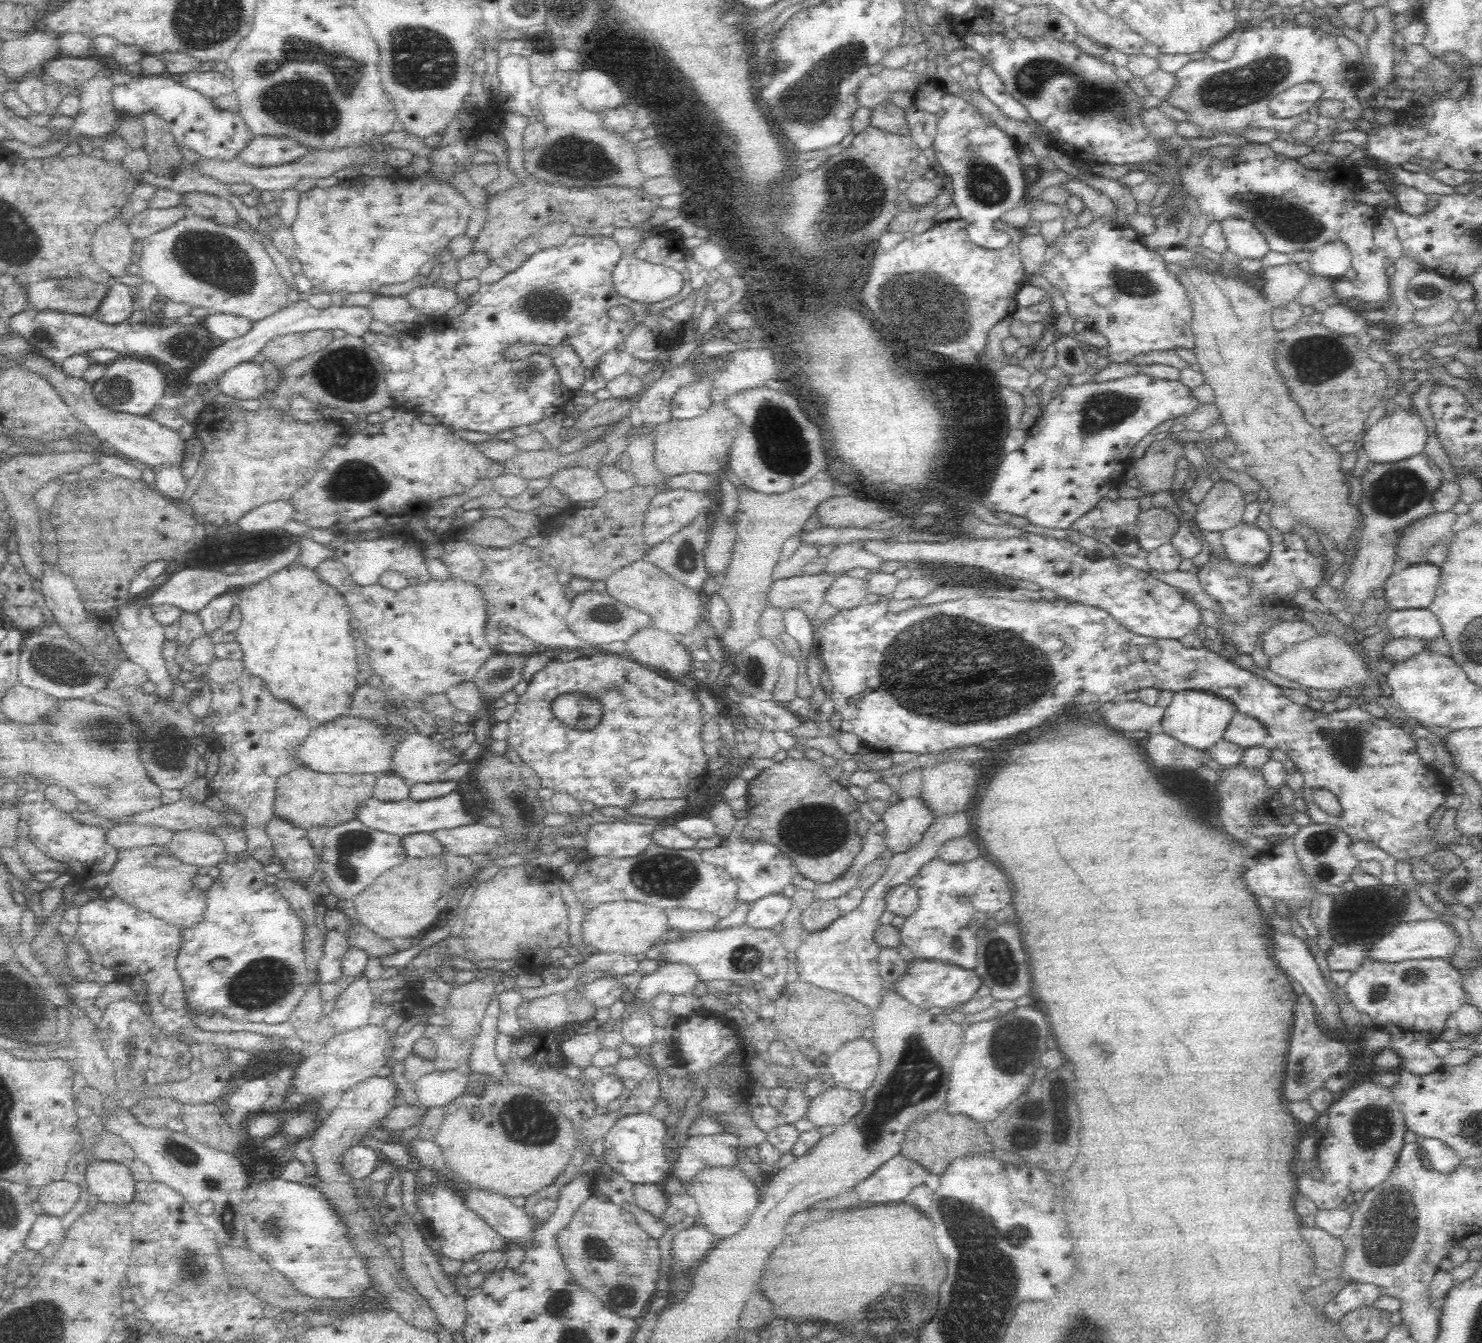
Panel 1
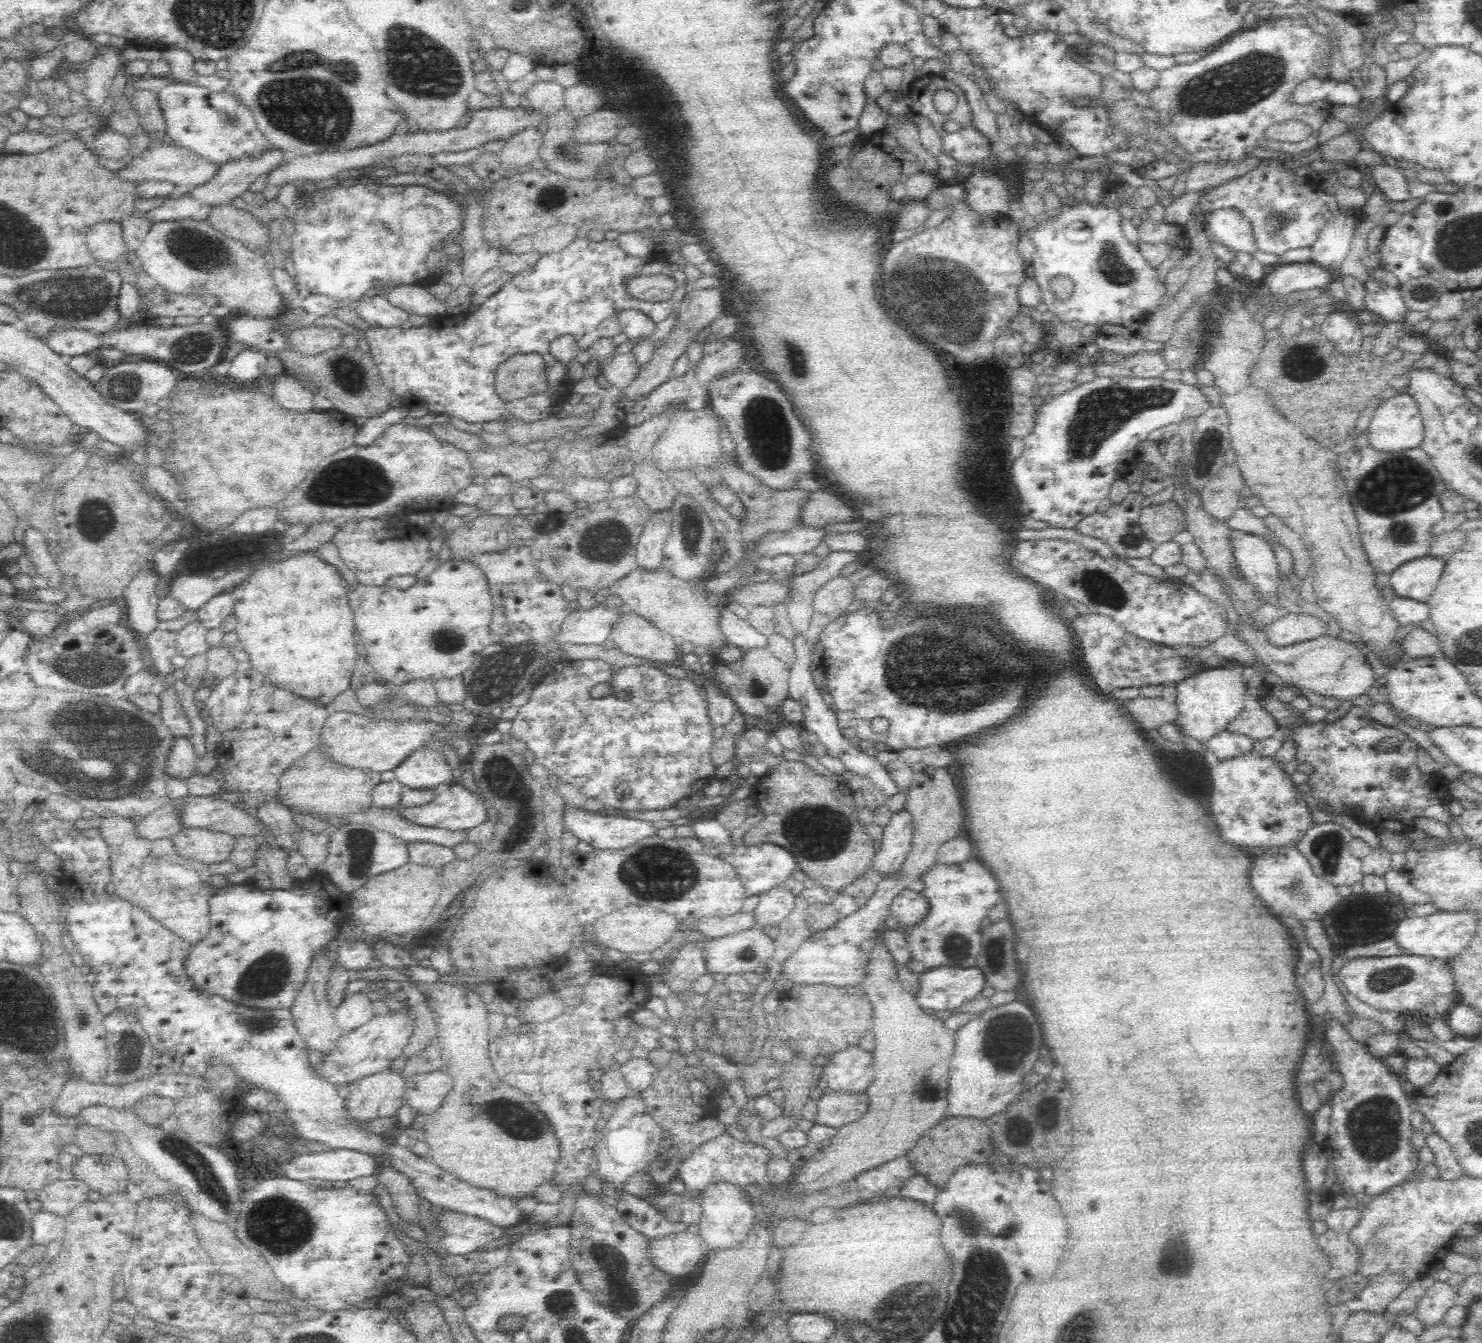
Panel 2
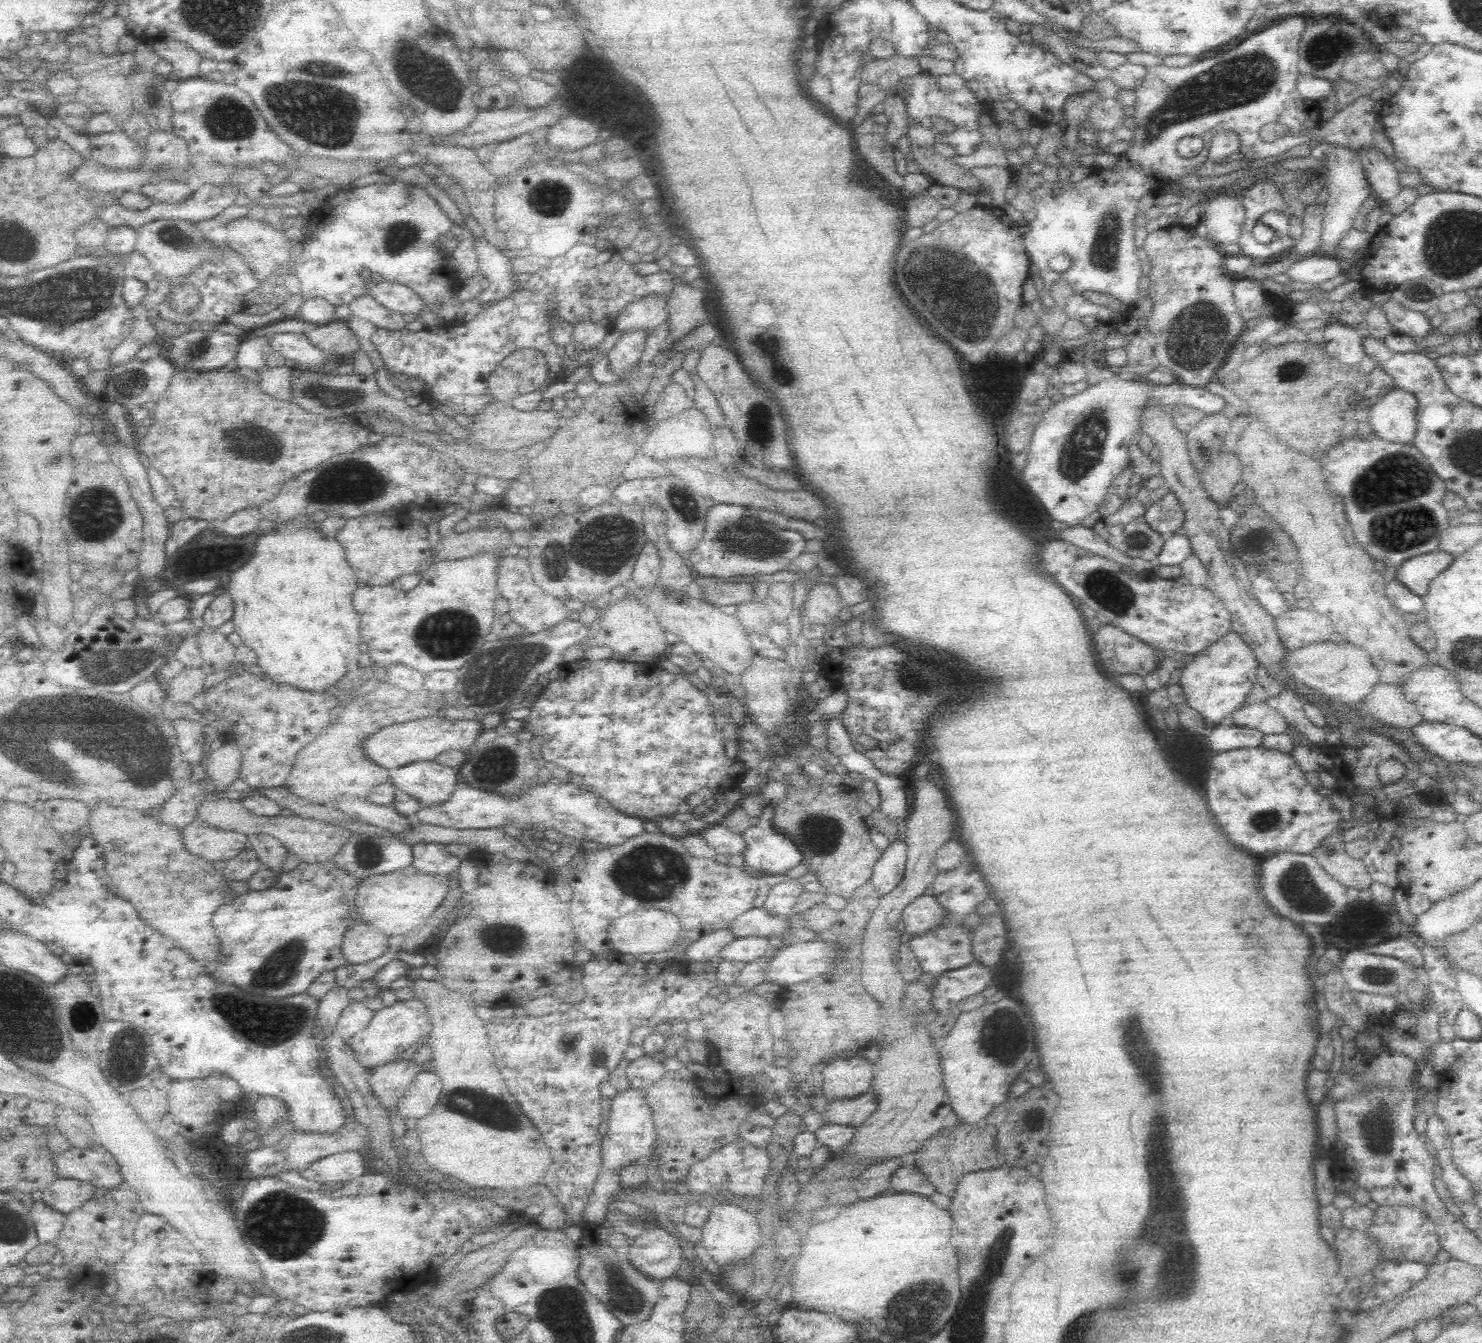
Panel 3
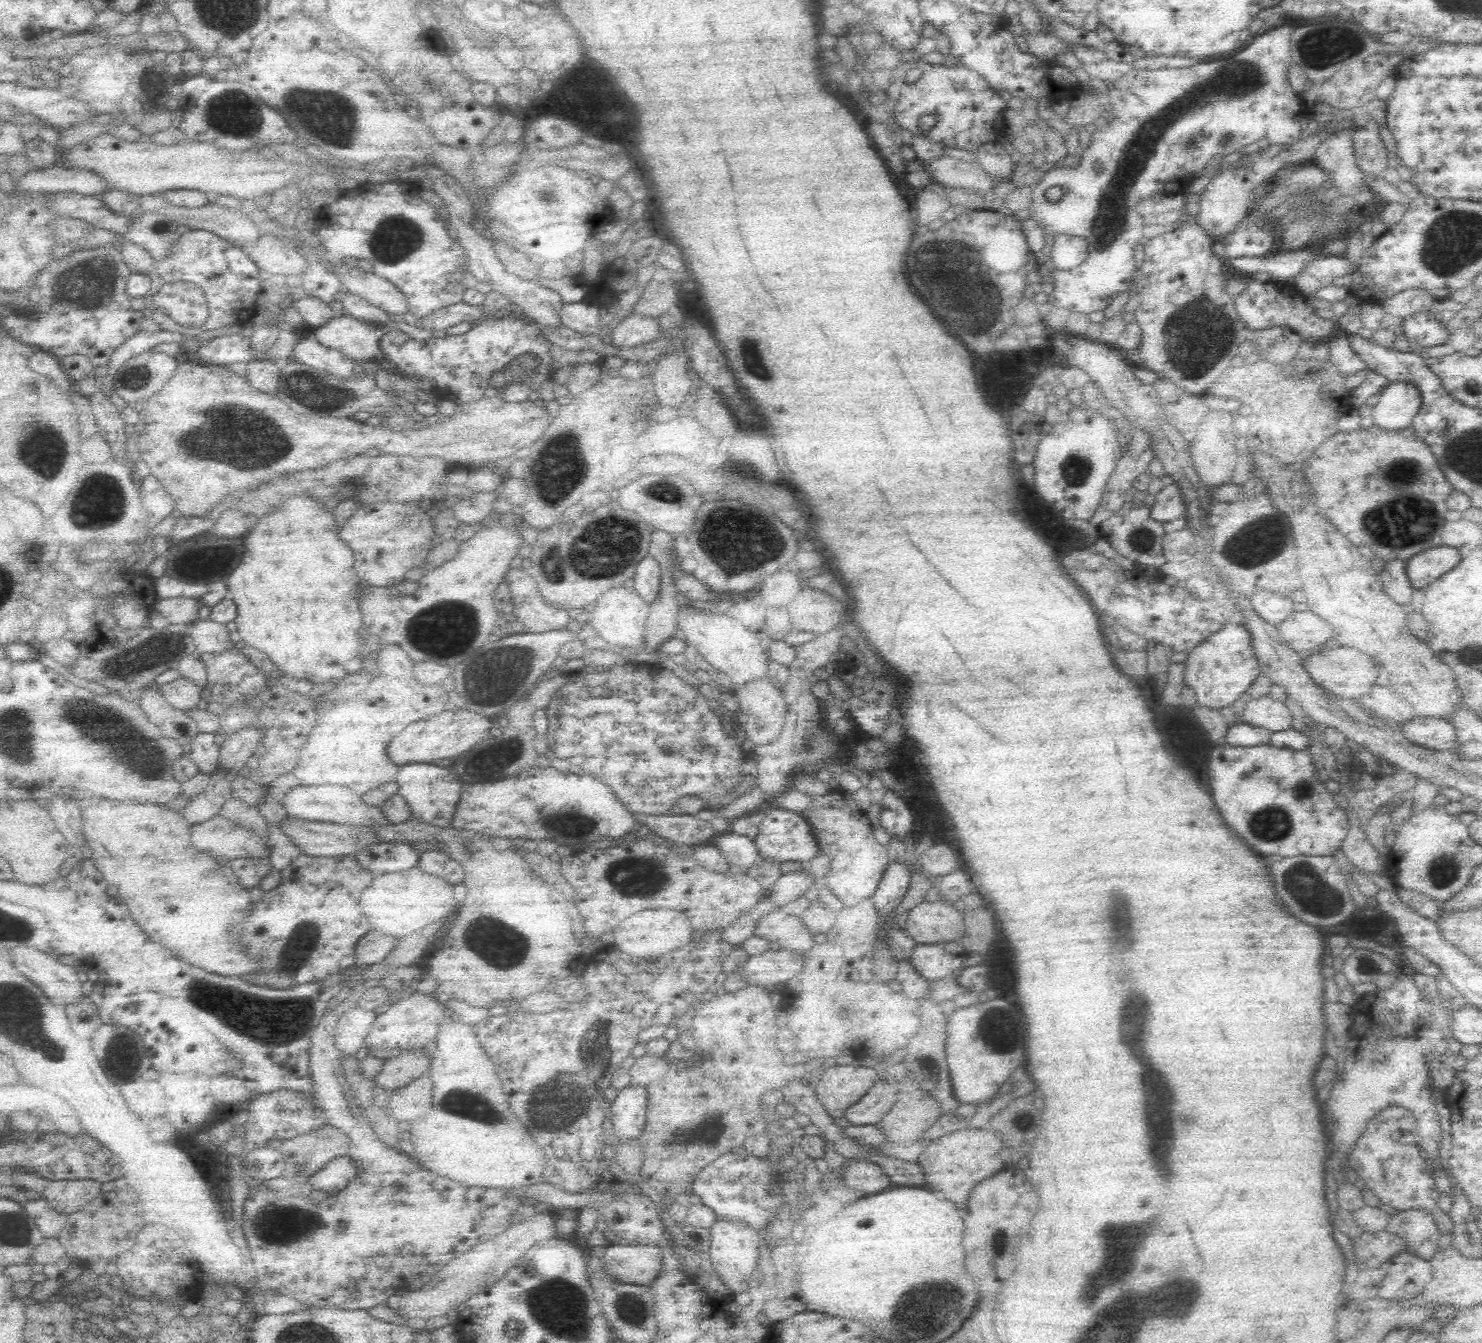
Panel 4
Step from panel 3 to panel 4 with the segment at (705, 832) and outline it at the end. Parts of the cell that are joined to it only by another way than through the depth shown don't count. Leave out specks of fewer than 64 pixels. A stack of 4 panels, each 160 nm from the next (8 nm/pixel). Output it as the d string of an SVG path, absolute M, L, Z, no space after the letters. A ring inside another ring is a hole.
M722 826L719 835L711 844L720 849L734 870L747 871L754 868L756 864L760 864L761 856L755 845L753 835L740 836Z

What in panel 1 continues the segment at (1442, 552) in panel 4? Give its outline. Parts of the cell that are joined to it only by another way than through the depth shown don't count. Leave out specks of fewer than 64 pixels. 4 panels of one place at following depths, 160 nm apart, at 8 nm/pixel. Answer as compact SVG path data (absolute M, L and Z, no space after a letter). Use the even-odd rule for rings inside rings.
M1426 560L1422 563L1412 564L1407 566L1404 570L1393 572L1385 582L1385 590L1381 593L1388 601L1388 606L1393 610L1402 610L1406 608L1428 608L1430 603L1434 600L1437 586L1439 585L1439 578L1441 567L1434 563L1428 563Z

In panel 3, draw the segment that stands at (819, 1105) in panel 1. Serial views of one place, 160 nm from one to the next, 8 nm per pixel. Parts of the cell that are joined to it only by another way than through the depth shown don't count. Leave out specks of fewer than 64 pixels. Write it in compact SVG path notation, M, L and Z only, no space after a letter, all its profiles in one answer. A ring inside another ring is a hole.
M868 1090L868 1092L864 1092L853 1099L822 1105L822 1115L827 1124L857 1127L868 1120L877 1108L877 1094L874 1090Z

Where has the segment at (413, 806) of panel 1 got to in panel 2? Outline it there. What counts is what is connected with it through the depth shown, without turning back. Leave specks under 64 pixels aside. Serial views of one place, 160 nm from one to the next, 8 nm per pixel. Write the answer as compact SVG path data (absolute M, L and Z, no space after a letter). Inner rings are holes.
M450 786L448 788L443 788L441 791L437 791L434 798L430 800L424 806L418 806L418 808L401 808L398 807L396 810L400 810L400 815L404 816L408 821L418 824L420 826L429 826L434 828L440 828L444 830L450 830L452 832L463 830L466 831L469 828L474 828L475 826L480 826L484 822L489 821L489 813L487 812L486 802L483 796L478 794L479 791L467 790L464 786Z

